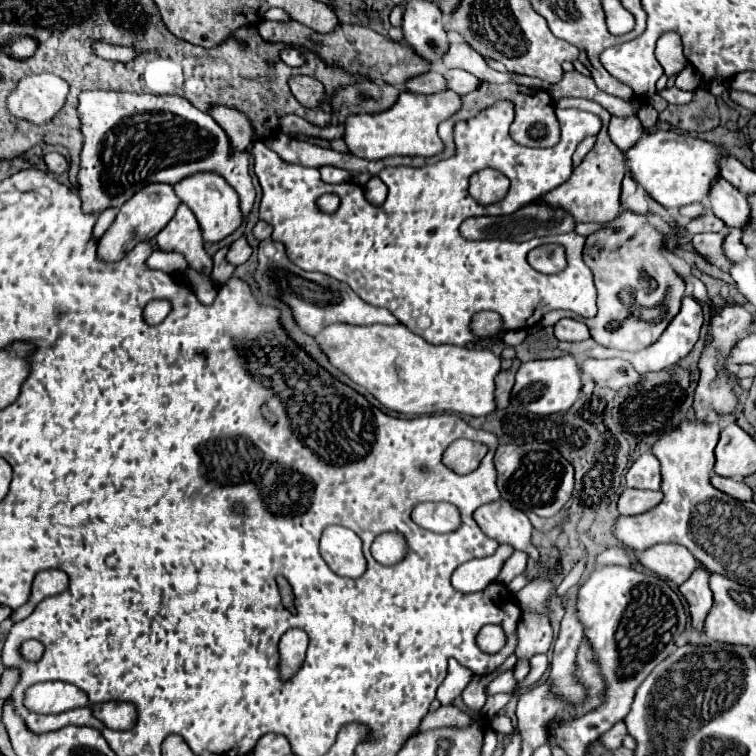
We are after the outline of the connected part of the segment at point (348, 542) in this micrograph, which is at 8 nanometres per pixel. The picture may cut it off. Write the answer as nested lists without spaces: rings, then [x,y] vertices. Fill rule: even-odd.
[[[328,526],[320,540],[320,554],[330,570],[344,578],[358,578],[366,572],[362,540],[344,526]]]

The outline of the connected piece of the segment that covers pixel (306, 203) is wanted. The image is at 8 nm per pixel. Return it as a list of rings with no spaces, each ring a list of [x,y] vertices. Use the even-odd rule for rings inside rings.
[[[500,100],[490,108],[484,108],[478,116],[470,120],[460,120],[454,126],[454,144],[456,154],[448,160],[440,160],[432,166],[410,168],[410,166],[388,166],[380,172],[382,182],[388,186],[388,198],[382,206],[372,206],[358,184],[326,184],[320,180],[318,168],[306,168],[298,164],[284,162],[276,152],[266,148],[262,142],[254,142],[248,152],[254,156],[254,174],[262,186],[262,200],[259,206],[259,218],[274,228],[272,240],[280,240],[288,248],[288,258],[302,270],[318,270],[340,282],[346,282],[352,290],[358,290],[362,300],[368,300],[372,306],[390,310],[400,324],[410,332],[422,336],[430,344],[468,344],[472,342],[470,318],[476,312],[492,310],[498,312],[504,320],[504,330],[524,330],[542,320],[544,314],[552,310],[572,310],[582,318],[592,318],[596,314],[596,288],[592,282],[592,272],[582,260],[582,248],[586,238],[570,232],[560,236],[536,237],[530,242],[502,242],[497,238],[481,241],[467,241],[460,236],[458,226],[468,216],[506,216],[524,208],[526,204],[542,198],[546,192],[560,186],[572,174],[572,154],[576,146],[586,136],[596,136],[602,126],[596,114],[584,110],[556,110],[561,137],[552,148],[526,148],[516,144],[510,134],[512,104],[510,100]],[[484,168],[494,168],[510,180],[510,190],[504,200],[482,206],[468,192],[468,180],[474,172]],[[334,192],[340,196],[340,208],[334,214],[324,214],[316,208],[316,198],[320,194]],[[556,242],[566,248],[568,266],[558,274],[536,272],[528,264],[528,252],[532,248]]]

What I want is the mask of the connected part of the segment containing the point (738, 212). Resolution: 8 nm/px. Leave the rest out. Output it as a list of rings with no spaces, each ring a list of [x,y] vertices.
[[[724,178],[714,180],[714,188],[710,188],[710,208],[712,212],[724,220],[728,226],[744,228],[750,218],[750,206],[746,202],[746,196],[738,192],[730,182]]]

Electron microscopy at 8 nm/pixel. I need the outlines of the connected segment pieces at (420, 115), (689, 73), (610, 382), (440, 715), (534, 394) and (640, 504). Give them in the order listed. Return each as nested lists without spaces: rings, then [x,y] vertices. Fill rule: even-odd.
[[[446,90],[430,96],[402,92],[398,102],[380,114],[354,114],[344,120],[344,142],[350,154],[366,160],[380,160],[386,156],[434,156],[442,150],[442,140],[436,128],[442,120],[460,108],[460,96]]]
[[[686,66],[678,76],[676,76],[676,86],[682,90],[694,90],[696,86],[700,86],[696,72],[692,70],[692,66]]]
[[[586,358],[580,362],[580,372],[588,374],[596,386],[618,390],[628,384],[636,384],[640,374],[630,366],[630,362],[614,358],[614,360],[594,360]]]
[[[448,704],[448,706],[440,706],[434,712],[428,712],[422,718],[418,730],[424,732],[424,730],[432,730],[432,728],[442,728],[442,726],[466,726],[466,724],[470,724],[470,714]]]
[[[560,356],[554,360],[534,360],[518,368],[510,404],[516,408],[524,406],[526,410],[540,416],[550,416],[554,412],[566,412],[576,402],[580,388],[582,380],[578,372],[578,360],[574,356]]]
[[[626,488],[618,500],[618,512],[620,514],[644,514],[658,506],[662,500],[662,492],[652,490],[630,490]]]

